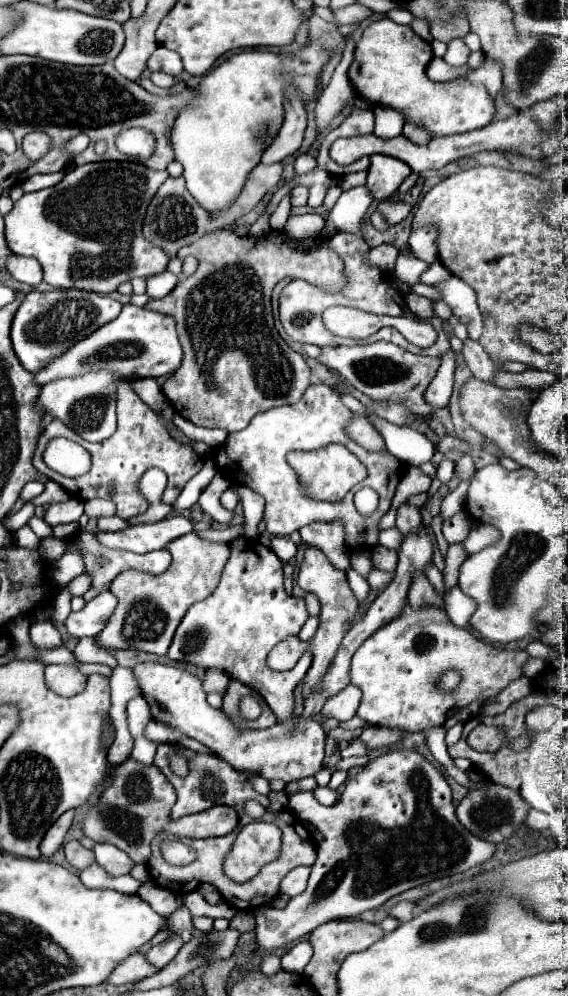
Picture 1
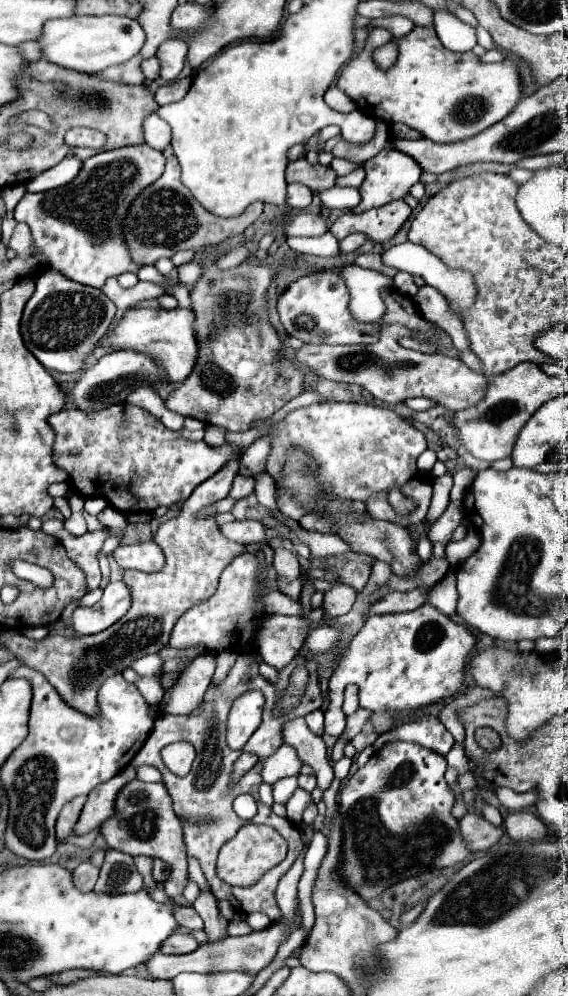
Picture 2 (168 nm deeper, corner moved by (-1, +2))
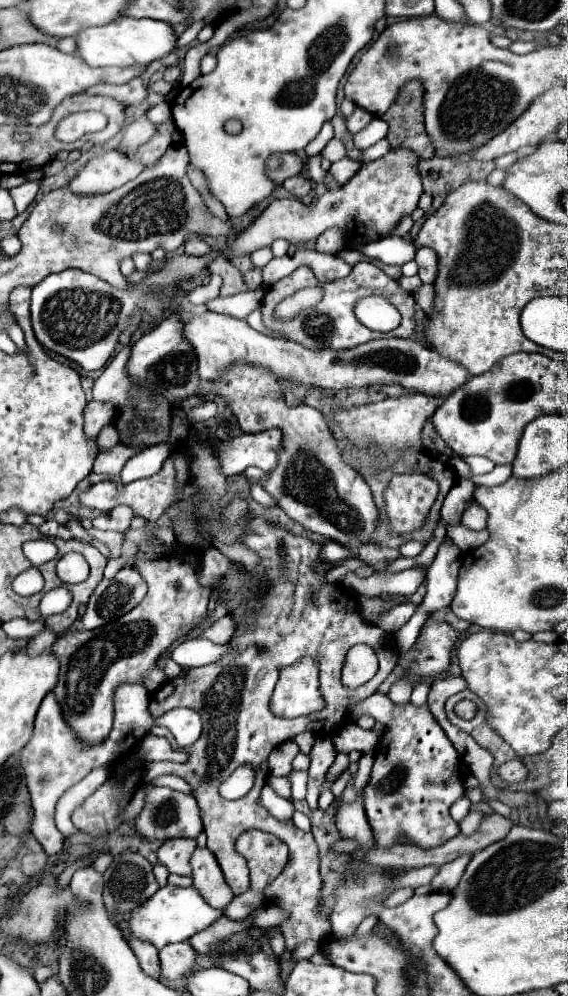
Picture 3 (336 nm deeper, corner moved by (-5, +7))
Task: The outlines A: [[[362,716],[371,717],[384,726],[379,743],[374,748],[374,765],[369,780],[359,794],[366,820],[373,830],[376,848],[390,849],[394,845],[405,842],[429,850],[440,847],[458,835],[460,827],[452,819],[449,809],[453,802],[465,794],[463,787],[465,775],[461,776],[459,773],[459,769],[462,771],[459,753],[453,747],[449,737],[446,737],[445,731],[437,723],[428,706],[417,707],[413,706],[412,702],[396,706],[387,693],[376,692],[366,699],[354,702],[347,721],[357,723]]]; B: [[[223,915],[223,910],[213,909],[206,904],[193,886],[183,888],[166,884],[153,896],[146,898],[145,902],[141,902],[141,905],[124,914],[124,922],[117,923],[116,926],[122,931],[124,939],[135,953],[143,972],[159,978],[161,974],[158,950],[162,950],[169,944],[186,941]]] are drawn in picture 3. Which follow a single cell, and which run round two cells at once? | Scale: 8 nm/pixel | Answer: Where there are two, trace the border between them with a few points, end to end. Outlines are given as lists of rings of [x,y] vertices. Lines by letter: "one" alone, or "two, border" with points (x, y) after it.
A: one
B: two, border (128, 942), (131, 939), (138, 939), (152, 944), (158, 949)

